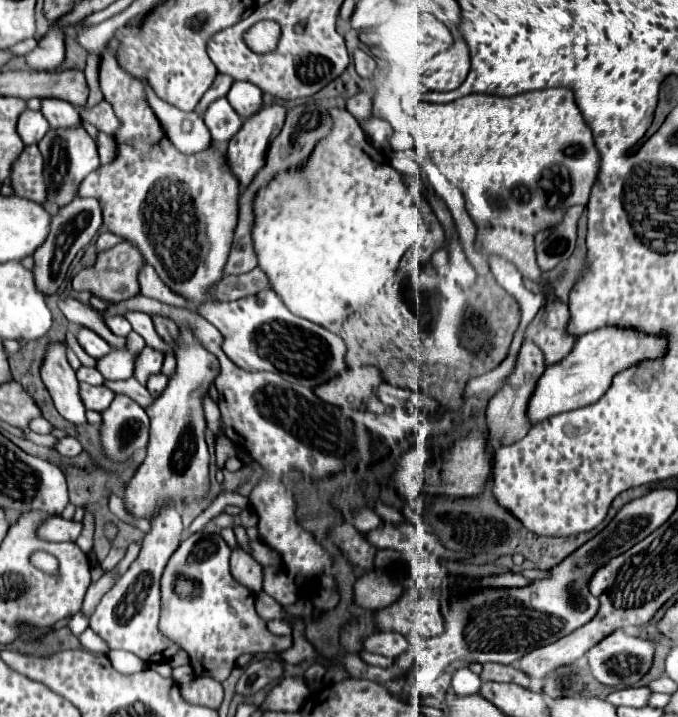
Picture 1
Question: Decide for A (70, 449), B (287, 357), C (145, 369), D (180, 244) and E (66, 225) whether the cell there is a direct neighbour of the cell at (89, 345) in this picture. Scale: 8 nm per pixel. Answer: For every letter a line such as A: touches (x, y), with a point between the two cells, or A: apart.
A: apart
B: apart
C: apart
D: apart
E: apart

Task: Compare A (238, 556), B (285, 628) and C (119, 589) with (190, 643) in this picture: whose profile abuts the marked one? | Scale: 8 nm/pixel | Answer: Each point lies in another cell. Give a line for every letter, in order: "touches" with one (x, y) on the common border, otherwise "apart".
A: touches (235, 578)
B: touches (275, 633)
C: touches (159, 601)

